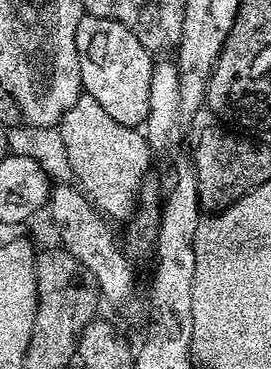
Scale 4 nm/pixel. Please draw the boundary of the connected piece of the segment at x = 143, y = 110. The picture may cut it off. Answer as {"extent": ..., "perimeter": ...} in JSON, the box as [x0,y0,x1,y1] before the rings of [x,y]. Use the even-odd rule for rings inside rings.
{"extent":[77,16,154,128],"perimeter":[[[84,16],[77,24],[77,56],[83,90],[93,96],[117,124],[136,128],[144,125],[149,112],[150,80],[154,72],[152,51],[147,51],[143,44],[143,38],[133,36],[133,32],[117,20]]]}

